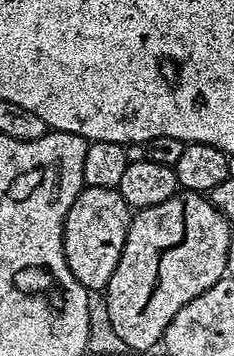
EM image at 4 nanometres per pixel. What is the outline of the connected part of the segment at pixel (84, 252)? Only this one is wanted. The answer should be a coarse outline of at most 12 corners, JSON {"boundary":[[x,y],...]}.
{"boundary":[[86,186],[66,217],[72,276],[105,291],[124,252],[132,207]]}

